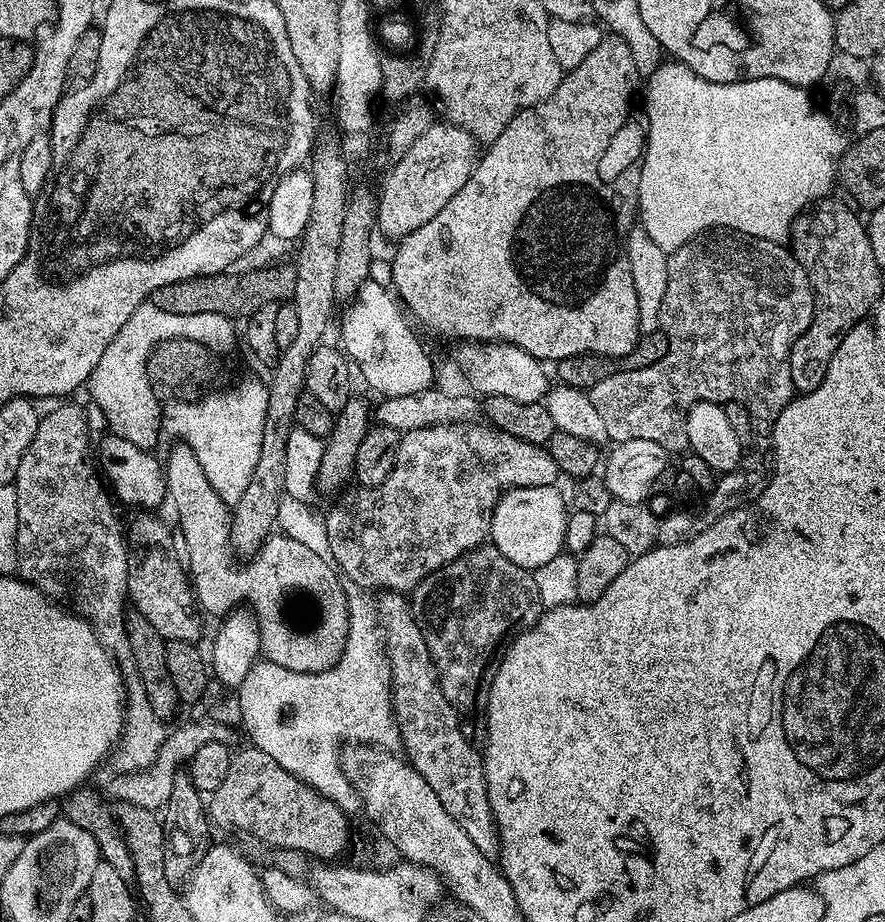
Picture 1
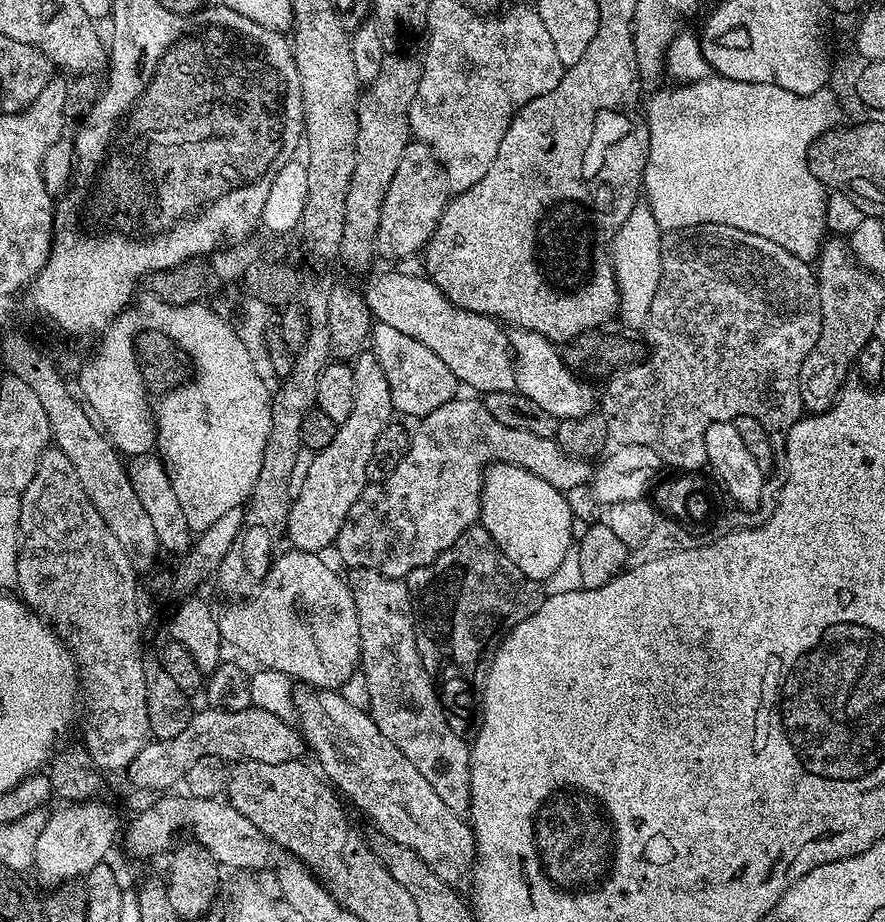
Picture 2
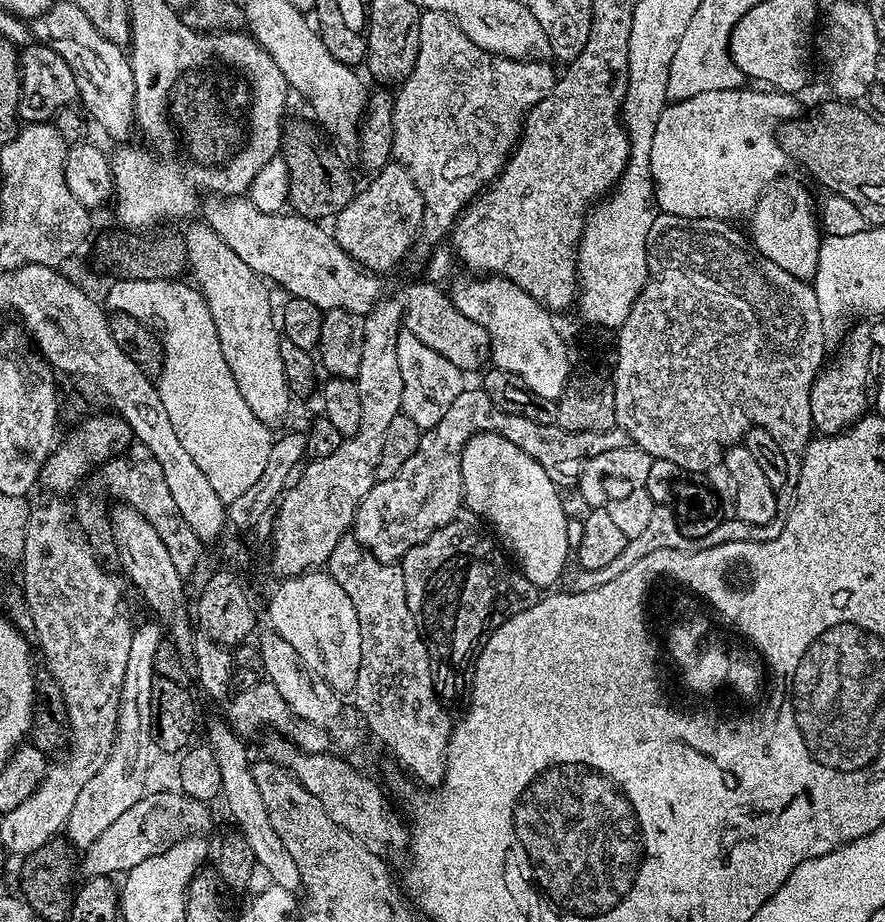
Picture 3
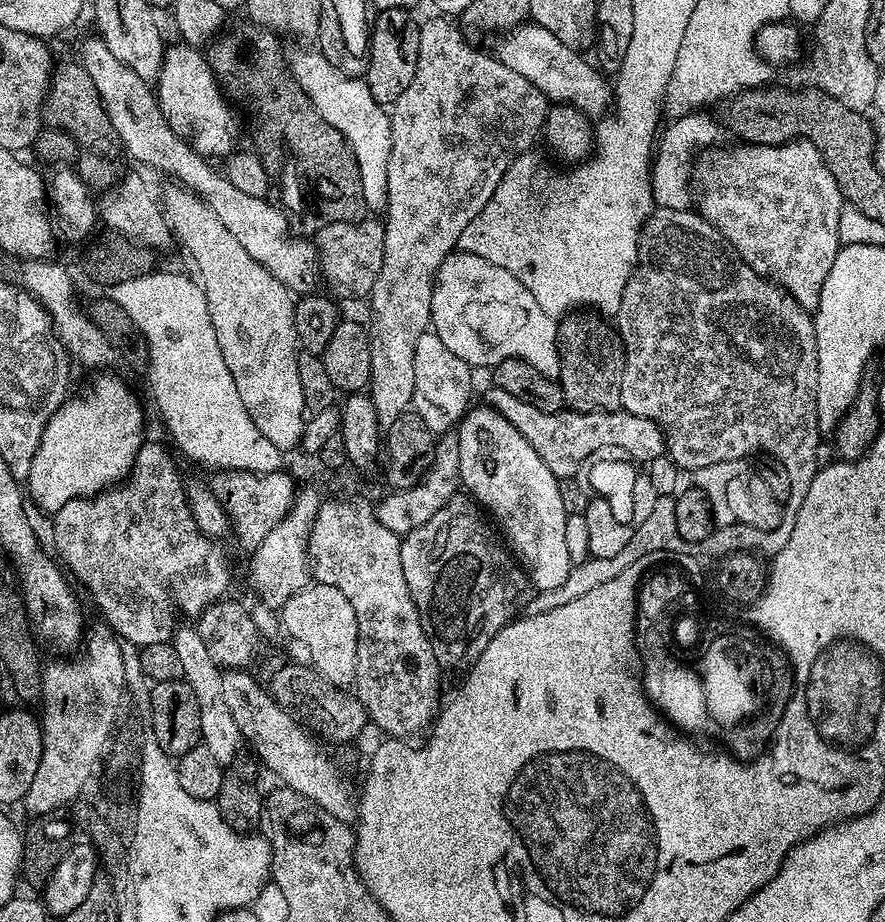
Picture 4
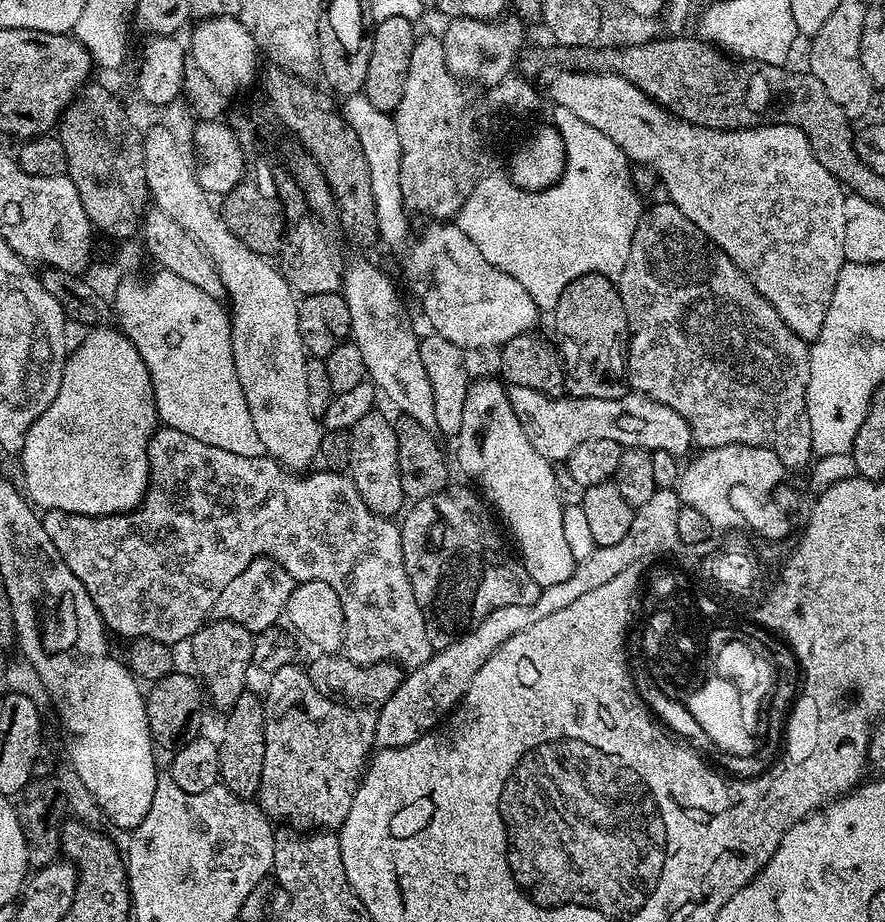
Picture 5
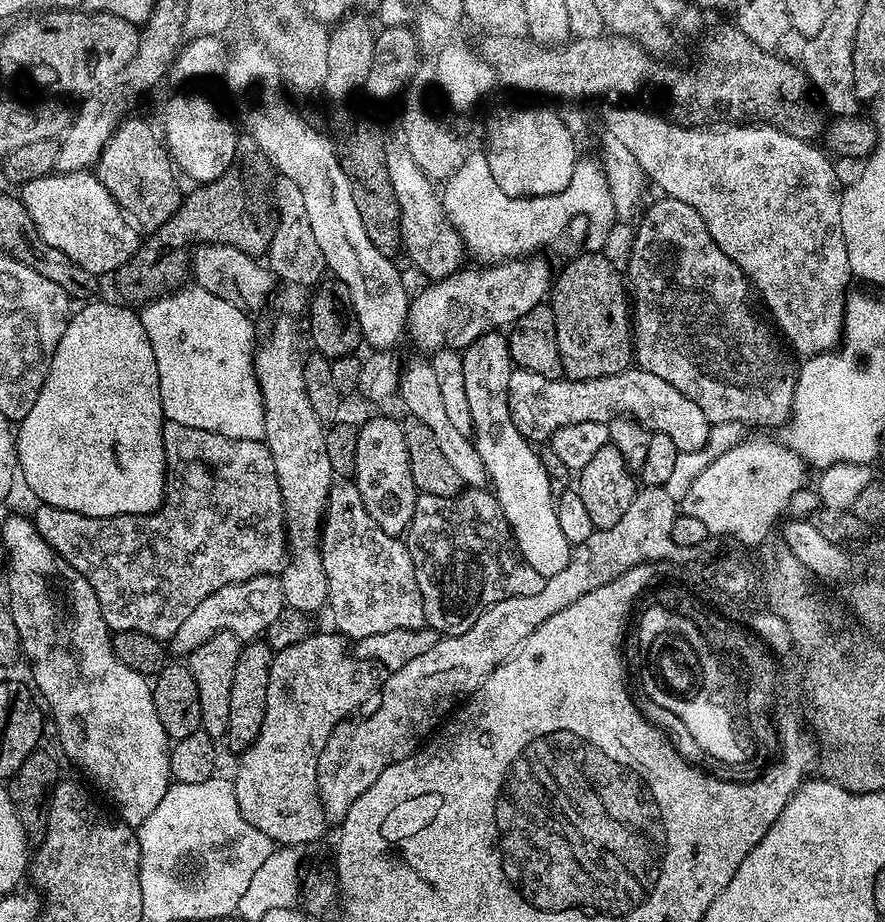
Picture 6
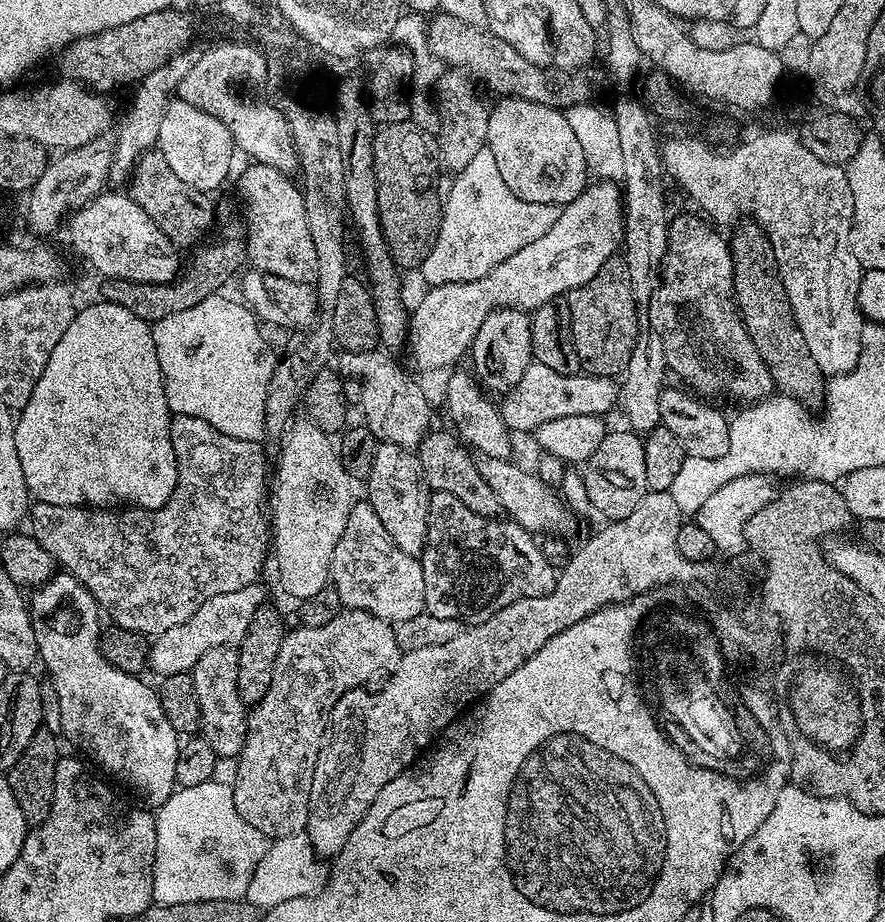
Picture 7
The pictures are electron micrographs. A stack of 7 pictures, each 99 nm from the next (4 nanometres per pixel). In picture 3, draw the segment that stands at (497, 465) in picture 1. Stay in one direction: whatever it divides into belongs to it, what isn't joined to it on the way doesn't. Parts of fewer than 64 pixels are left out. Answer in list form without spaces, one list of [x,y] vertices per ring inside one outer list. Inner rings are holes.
[[[465,387],[454,402],[450,402],[450,410],[442,414],[442,418],[432,428],[423,429],[420,433],[418,450],[410,454],[410,459],[402,465],[402,470],[389,480],[377,480],[372,485],[371,490],[362,498],[362,502],[356,511],[356,517],[352,519],[351,535],[355,536],[357,542],[374,558],[378,558],[384,564],[395,564],[414,546],[426,542],[432,534],[442,526],[446,526],[461,511],[464,502],[464,483],[462,482],[462,470],[460,469],[460,455],[466,446],[466,442],[479,432],[497,432],[502,438],[514,442],[518,450],[526,450],[546,474],[561,489],[575,489],[577,487],[581,469],[577,467],[578,462],[585,462],[594,458],[598,454],[603,454],[608,450],[618,450],[619,447],[629,447],[628,435],[622,429],[614,427],[605,432],[567,432],[559,424],[539,424],[530,422],[530,418],[522,418],[518,414],[506,414],[485,394],[483,387]]]

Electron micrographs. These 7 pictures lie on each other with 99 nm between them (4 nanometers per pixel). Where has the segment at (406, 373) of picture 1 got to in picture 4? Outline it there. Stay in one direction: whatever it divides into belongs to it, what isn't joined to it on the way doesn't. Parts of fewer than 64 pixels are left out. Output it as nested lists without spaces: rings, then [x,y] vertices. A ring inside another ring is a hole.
[[[434,331],[420,335],[414,346],[414,394],[411,407],[434,434],[448,434],[459,425],[470,407],[473,369],[452,353]]]

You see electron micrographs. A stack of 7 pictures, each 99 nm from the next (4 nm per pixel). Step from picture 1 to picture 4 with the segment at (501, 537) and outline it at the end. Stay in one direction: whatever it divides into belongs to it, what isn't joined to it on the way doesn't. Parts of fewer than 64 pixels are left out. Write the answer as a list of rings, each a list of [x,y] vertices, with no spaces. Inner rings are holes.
[[[469,407],[455,437],[459,483],[463,487],[465,484],[467,495],[493,521],[500,523],[499,531],[502,536],[504,531],[503,539],[528,575],[533,589],[545,592],[562,586],[573,564],[565,545],[568,514],[562,508],[558,477],[538,458],[538,450],[493,408]]]

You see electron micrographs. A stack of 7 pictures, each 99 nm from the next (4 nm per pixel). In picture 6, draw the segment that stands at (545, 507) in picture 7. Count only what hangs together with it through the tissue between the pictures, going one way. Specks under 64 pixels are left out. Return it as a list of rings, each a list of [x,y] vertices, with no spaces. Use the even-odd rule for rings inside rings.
[[[427,359],[416,360],[408,369],[405,367],[401,371],[399,398],[408,407],[407,415],[418,418],[418,422],[422,422],[422,426],[428,427],[434,433],[434,440],[438,442],[438,448],[449,459],[450,466],[454,466],[458,478],[462,478],[464,485],[468,488],[487,489],[490,484],[488,471],[482,458],[478,458],[478,450],[473,437],[469,433],[458,430],[458,426],[454,426],[454,422],[450,418],[450,410],[446,410],[446,406],[442,402],[442,390],[438,386],[434,366]]]

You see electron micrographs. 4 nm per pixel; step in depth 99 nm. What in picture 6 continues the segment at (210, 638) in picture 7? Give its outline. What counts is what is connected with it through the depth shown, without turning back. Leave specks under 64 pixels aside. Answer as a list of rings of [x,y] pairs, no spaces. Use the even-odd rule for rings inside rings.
[[[279,575],[255,576],[246,582],[238,582],[230,586],[222,586],[222,590],[214,590],[194,610],[194,614],[186,617],[186,622],[178,626],[178,630],[171,638],[170,648],[176,652],[190,654],[202,646],[202,642],[210,642],[214,634],[232,632],[242,642],[251,642],[263,637],[264,631],[286,612],[284,591],[280,585]]]

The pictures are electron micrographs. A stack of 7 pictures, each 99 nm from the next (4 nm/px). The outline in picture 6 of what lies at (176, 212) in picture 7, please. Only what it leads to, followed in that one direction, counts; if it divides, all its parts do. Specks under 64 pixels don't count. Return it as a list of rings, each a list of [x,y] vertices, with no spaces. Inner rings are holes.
[[[125,118],[108,140],[100,161],[94,165],[94,175],[114,198],[120,211],[131,217],[145,233],[151,234],[170,222],[180,208],[182,192],[176,189],[176,180],[172,177],[174,166],[157,129],[155,132],[146,121],[132,119]]]

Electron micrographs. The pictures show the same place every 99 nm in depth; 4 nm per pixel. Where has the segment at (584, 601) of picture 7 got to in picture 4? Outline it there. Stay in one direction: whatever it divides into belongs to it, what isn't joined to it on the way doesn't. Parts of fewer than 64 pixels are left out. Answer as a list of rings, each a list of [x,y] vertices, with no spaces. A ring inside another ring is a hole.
[[[657,496],[654,511],[646,518],[646,522],[635,525],[630,542],[615,558],[589,558],[581,564],[573,564],[570,574],[566,574],[566,582],[562,586],[554,586],[554,590],[537,591],[526,609],[527,615],[537,616],[546,610],[554,610],[557,606],[566,606],[566,602],[574,602],[574,598],[582,598],[582,594],[590,594],[598,586],[610,582],[610,578],[618,578],[626,566],[638,562],[646,554],[655,552],[686,552],[690,545],[678,534],[678,525],[674,523],[675,499],[671,496]]]

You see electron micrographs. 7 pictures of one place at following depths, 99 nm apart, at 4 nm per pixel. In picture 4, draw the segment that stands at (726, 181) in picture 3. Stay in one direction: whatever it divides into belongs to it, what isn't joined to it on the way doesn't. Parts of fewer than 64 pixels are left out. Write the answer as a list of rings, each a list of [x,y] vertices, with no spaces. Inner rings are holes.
[[[704,110],[690,112],[682,118],[672,120],[669,128],[663,129],[655,145],[652,162],[652,198],[656,208],[685,210],[691,205],[688,204],[691,200],[693,203],[694,192],[690,187],[690,177],[694,172],[694,157],[701,150],[707,150],[721,143],[721,125],[718,120],[716,125],[715,118],[707,116],[706,113]]]

